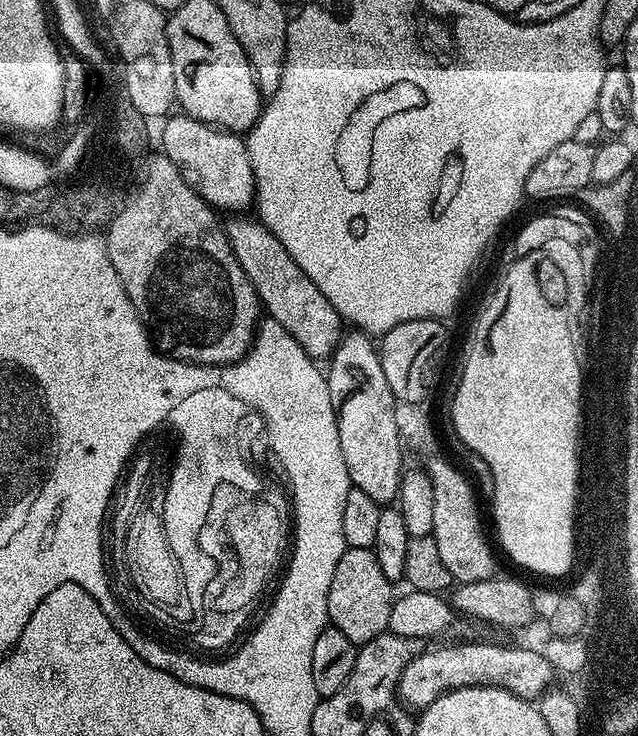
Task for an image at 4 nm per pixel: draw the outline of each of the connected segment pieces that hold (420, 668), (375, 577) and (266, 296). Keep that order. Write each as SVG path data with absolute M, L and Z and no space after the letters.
M476 640L473 644L425 647L403 670L398 696L412 710L426 709L447 692L470 686L502 688L524 700L535 701L543 692L548 691L553 683L552 679L554 673L550 662L546 662L543 651L536 649L535 652L532 648L515 648L512 644L487 644L484 640Z
M345 547L338 566L334 566L334 578L330 578L328 595L328 622L331 627L342 630L350 642L357 646L378 638L388 631L390 610L394 599L393 581L382 574L378 558L371 548Z
M248 214L233 215L229 219L232 221L223 225L223 230L234 258L238 258L246 278L250 278L254 286L261 309L267 319L278 322L278 326L282 326L282 330L286 330L286 334L290 334L290 338L294 338L294 342L298 342L298 346L302 346L304 353L313 360L320 362L331 357L342 335L338 310L334 310L326 294L322 294L322 290L318 290L318 286L314 286L314 282L302 274L298 262L286 254L286 246L274 238L271 230L259 219L252 217L251 220L250 217Z

